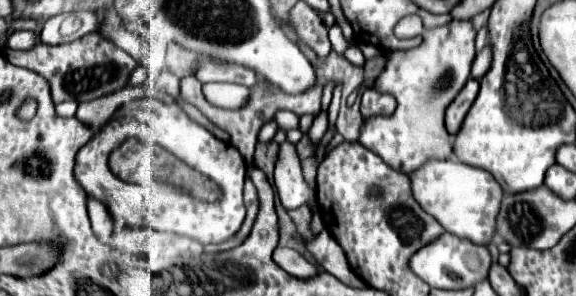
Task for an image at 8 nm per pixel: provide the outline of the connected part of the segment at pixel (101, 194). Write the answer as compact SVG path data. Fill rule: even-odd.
M133 100L129 104L123 104L113 114L113 118L107 122L107 126L103 126L103 130L99 130L99 146L97 146L97 134L95 134L87 142L87 146L83 146L75 154L75 166L73 166L73 176L75 176L77 184L87 192L87 196L91 194L95 200L101 200L107 206L113 220L119 220L127 228L153 228L153 230L161 230L161 232L175 232L175 234L193 238L201 244L221 244L239 232L239 228L245 220L245 202L243 202L245 174L247 174L245 160L235 146L215 138L205 126L191 120L177 104L163 104L159 100ZM127 138L136 138L141 146L147 146L149 159L147 161L147 179L144 179L144 183L125 182L125 180L117 178L115 174L111 174L111 170L109 170L107 160L109 160L111 152ZM165 152L175 154L179 160L189 164L193 170L199 170L201 174L209 176L209 180L213 180L221 188L221 192L223 192L221 200L203 202L199 198L189 196L189 192L185 192L179 186L171 186L167 182L157 180L161 154L165 154ZM99 166L103 166L103 170L107 170L107 174L99 174Z

